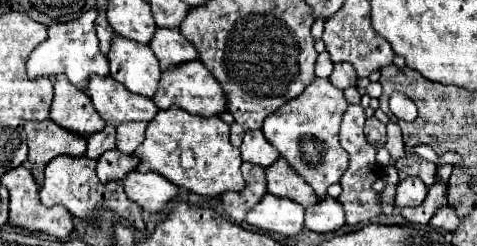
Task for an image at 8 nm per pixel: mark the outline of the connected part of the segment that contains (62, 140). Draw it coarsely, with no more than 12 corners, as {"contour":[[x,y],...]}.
{"contour":[[53,120],[25,122],[29,168],[43,168],[57,156],[83,156],[87,140]]}

